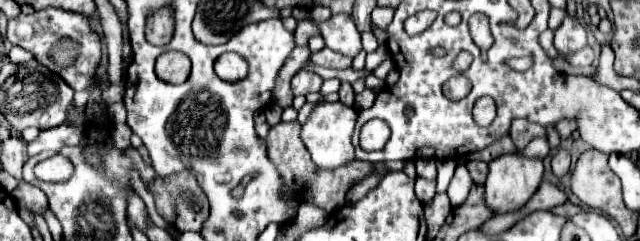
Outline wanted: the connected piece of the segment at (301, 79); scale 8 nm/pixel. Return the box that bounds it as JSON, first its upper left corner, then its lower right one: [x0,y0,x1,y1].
[292,70,322,96]

